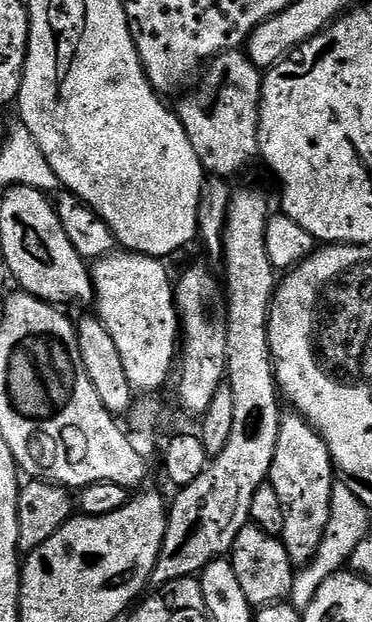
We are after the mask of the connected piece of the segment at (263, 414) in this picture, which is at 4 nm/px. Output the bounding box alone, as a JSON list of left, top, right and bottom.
[151,190,283,587]

